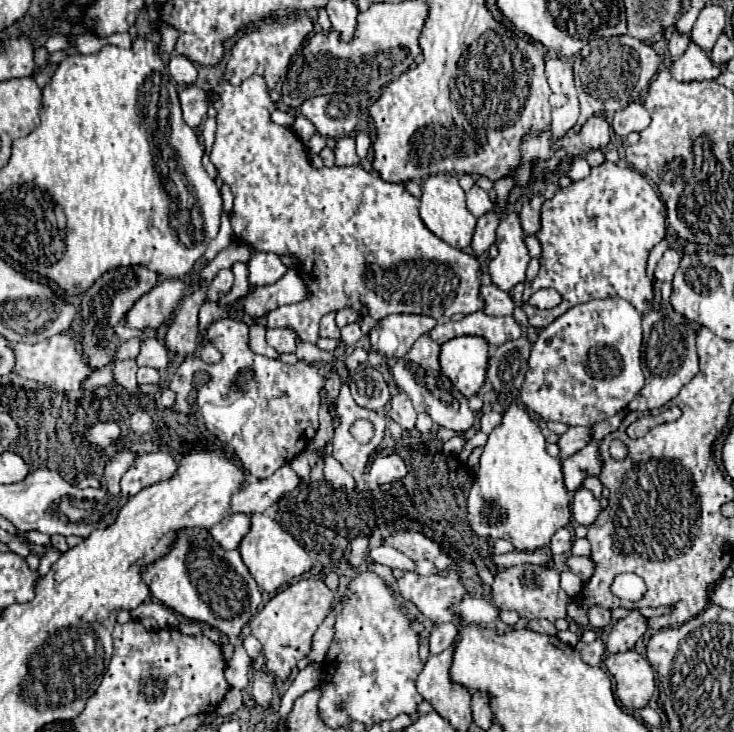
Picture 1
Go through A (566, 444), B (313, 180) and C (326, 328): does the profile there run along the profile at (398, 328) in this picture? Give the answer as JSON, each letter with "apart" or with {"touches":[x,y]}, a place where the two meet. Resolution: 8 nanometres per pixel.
{"A":"apart","B":{"touches":[411,313]},"C":"apart"}

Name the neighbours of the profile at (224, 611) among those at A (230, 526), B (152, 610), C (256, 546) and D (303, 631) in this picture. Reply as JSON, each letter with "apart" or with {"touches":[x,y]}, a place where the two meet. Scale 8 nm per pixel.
{"A":{"touches":[218,544]},"B":{"touches":[166,606]},"C":{"touches":[248,570]},"D":{"touches":[251,617]}}

